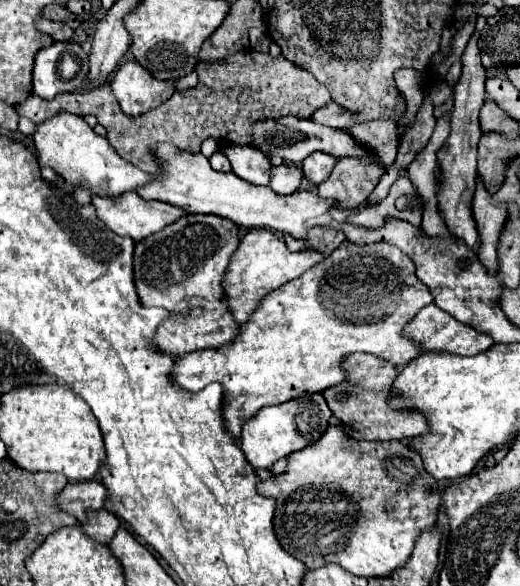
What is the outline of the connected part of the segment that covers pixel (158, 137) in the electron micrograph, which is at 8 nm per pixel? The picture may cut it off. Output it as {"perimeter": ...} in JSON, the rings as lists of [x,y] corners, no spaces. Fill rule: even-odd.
{"perimeter":[[[238,51],[220,63],[198,63],[196,73],[198,85],[194,89],[176,91],[166,103],[136,117],[126,115],[120,109],[118,101],[112,97],[110,85],[86,93],[60,93],[50,101],[30,95],[26,101],[16,105],[16,111],[34,123],[44,123],[60,111],[80,117],[96,115],[98,123],[108,129],[108,141],[116,153],[154,175],[162,173],[162,165],[152,153],[152,147],[158,143],[172,143],[188,153],[200,153],[200,145],[208,137],[236,145],[252,145],[256,117],[274,117],[280,113],[278,109],[284,109],[284,115],[312,117],[316,109],[332,103],[332,95],[324,85],[282,55],[272,57],[270,53],[260,51]],[[248,109],[256,109],[256,117],[252,117],[252,113],[248,115]]]}

